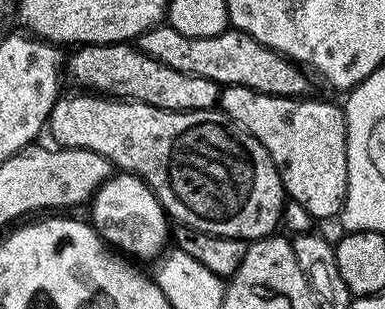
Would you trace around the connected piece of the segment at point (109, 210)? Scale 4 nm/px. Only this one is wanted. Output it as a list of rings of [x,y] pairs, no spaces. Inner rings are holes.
[[[114,173],[93,195],[88,203],[89,222],[103,243],[115,252],[131,260],[150,259],[154,261],[167,250],[172,235],[172,223],[165,209],[160,205],[152,189],[138,175]]]

